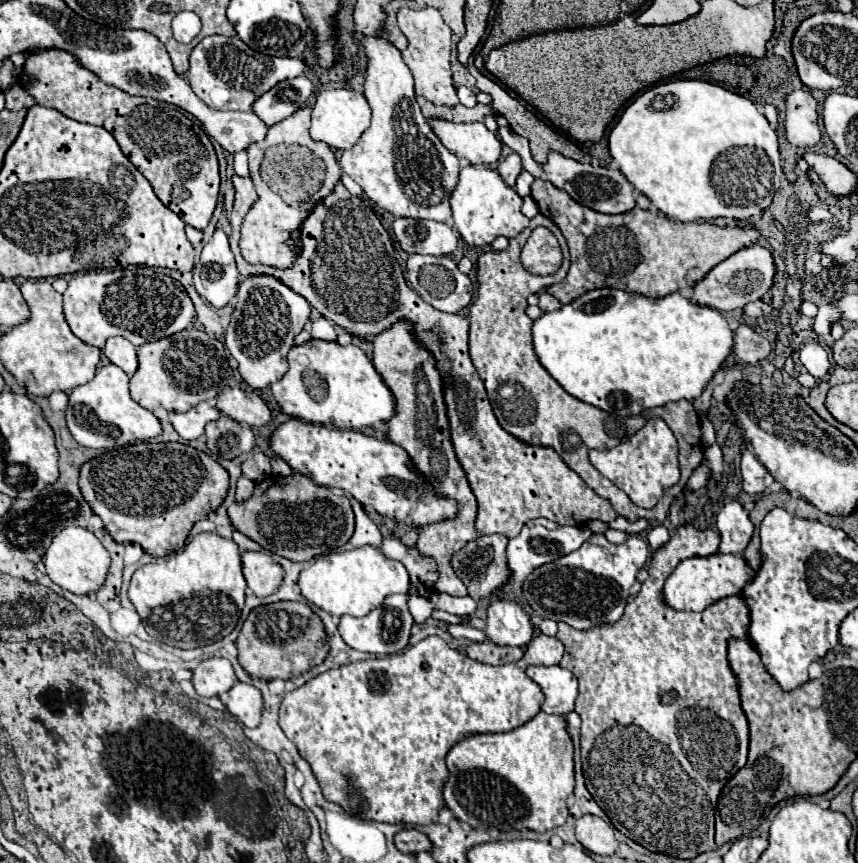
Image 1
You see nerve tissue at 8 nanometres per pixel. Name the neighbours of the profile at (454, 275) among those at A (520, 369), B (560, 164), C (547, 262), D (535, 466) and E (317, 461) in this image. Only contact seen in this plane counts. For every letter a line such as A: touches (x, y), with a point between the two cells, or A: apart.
A: touches (471, 300)
B: apart
C: apart
D: touches (426, 301)
E: apart

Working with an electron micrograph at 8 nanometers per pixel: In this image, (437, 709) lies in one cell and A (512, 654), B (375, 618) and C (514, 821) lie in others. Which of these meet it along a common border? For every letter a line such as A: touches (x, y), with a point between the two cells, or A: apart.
A: touches (495, 664)
B: touches (393, 654)
C: touches (468, 735)

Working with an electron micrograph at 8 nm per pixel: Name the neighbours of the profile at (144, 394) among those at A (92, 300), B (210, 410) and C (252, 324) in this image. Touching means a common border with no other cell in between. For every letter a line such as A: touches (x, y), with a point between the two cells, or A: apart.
A: touches (164, 337)
B: touches (191, 407)
C: touches (225, 347)

